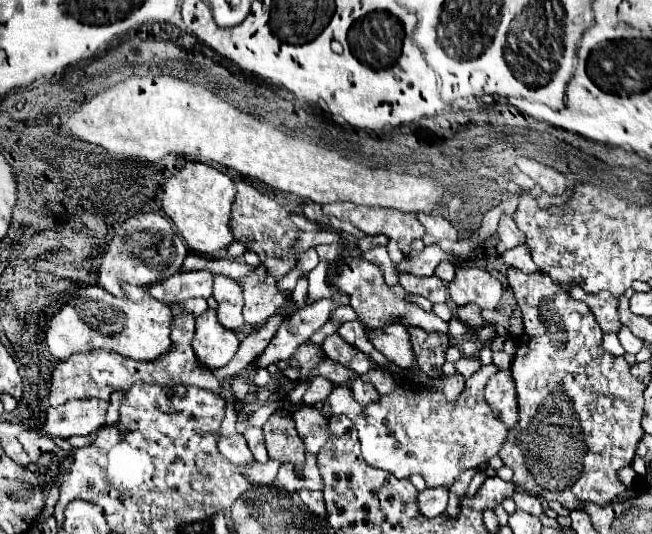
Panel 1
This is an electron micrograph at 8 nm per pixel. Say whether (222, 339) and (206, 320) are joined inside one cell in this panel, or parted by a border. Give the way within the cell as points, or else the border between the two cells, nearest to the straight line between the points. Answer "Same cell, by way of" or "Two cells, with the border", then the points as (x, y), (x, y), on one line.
Same cell, by way of (212, 331)

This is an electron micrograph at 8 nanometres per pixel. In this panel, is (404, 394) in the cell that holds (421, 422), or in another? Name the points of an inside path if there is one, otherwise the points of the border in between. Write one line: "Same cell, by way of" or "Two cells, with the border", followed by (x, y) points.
Same cell, by way of (412, 407)

